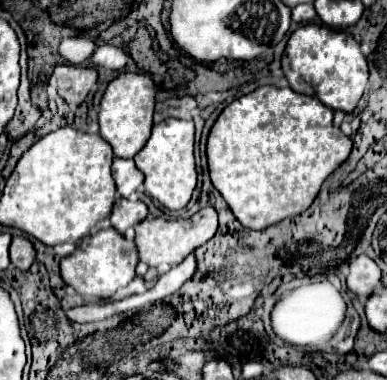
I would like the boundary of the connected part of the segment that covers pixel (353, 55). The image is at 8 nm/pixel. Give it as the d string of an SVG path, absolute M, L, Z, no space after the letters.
M324 25L298 27L282 55L282 71L290 87L304 95L316 95L326 107L350 113L356 109L368 81L368 63L356 39L344 31L334 31Z

